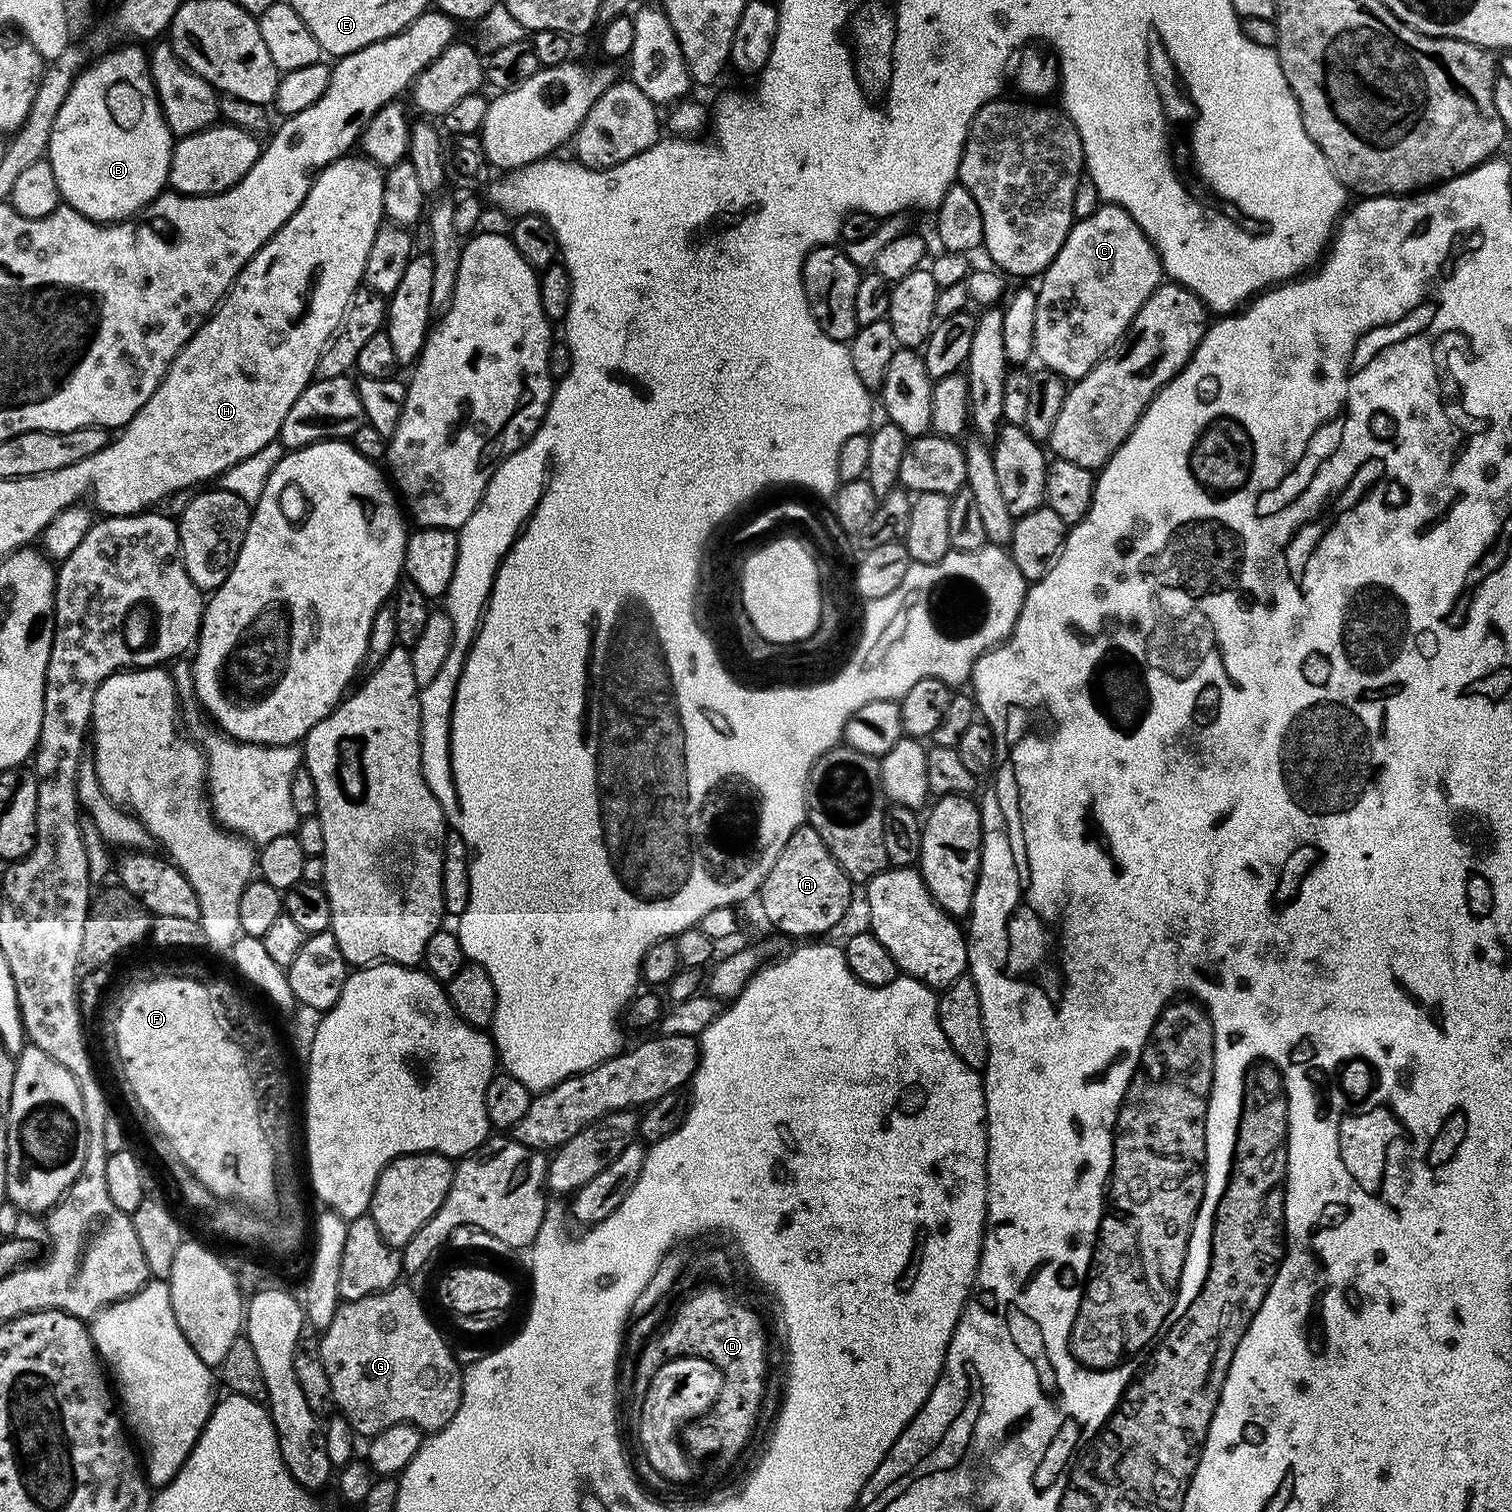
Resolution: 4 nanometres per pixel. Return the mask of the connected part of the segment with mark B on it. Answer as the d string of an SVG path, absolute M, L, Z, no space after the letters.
M125 43L97 55L100 57L93 64L91 61L81 68L66 94L66 102L62 102L62 110L58 110L58 118L54 118L54 130L50 134L46 159L58 181L61 201L97 224L135 217L168 184L174 137L156 101L148 56L140 48L143 47Z

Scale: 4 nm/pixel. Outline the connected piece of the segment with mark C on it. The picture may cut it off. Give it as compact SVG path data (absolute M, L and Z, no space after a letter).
M1101 203L1090 218L1073 223L1062 250L1058 250L1058 258L1039 277L1038 311L1034 314L1035 359L1065 381L1081 380L1123 341L1138 310L1164 279L1160 253L1142 226L1118 205Z

